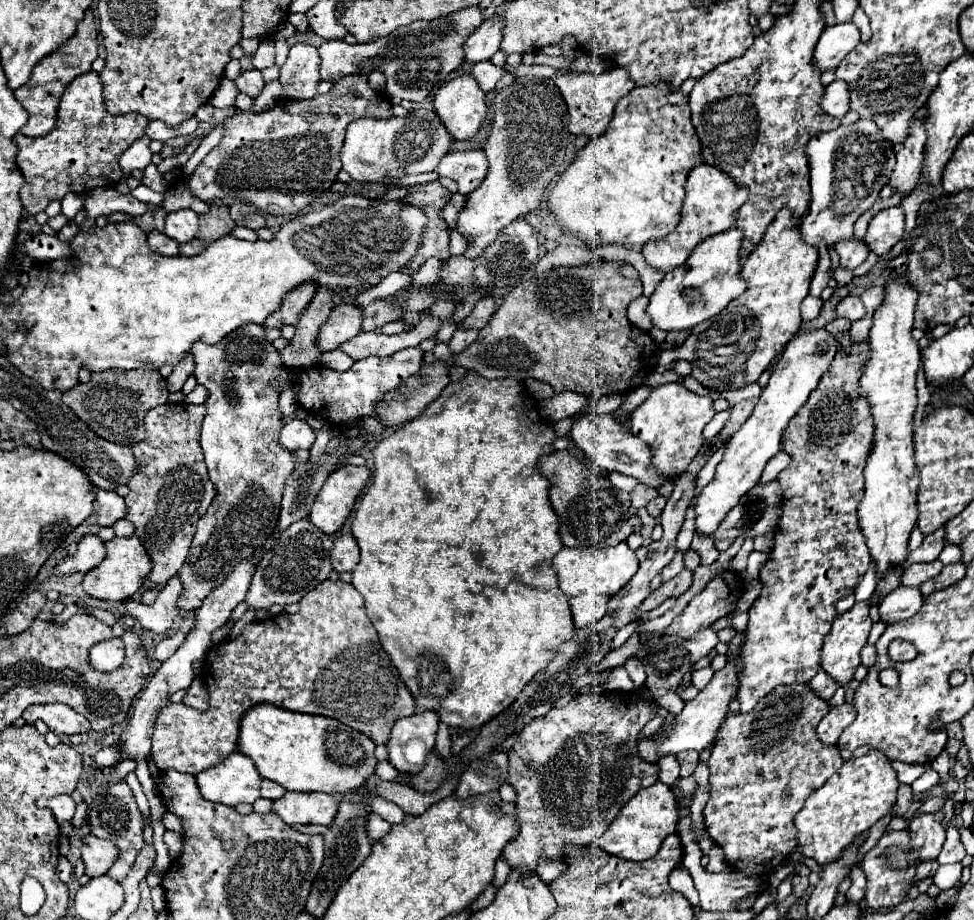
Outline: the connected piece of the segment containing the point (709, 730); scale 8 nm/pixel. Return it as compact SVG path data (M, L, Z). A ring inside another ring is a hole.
M736 633L736 637L728 643L728 665L714 673L712 681L698 693L696 699L692 699L684 705L684 711L662 731L662 735L658 739L648 737L648 739L638 743L638 753L642 755L644 761L658 761L658 757L662 757L662 755L678 755L684 749L702 751L702 749L714 745L716 731L720 729L722 719L728 715L728 705L738 695L740 675L742 675L740 655L742 655L742 643L744 641L746 641L746 635Z

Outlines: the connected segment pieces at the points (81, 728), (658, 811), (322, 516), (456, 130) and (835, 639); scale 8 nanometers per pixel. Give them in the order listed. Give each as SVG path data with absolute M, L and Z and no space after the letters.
M64 703L30 705L22 713L22 719L26 721L26 725L34 725L40 719L50 727L50 731L62 733L62 735L88 733L90 731L90 721L86 721L86 717L78 715L74 709L66 707Z
M658 781L652 787L638 791L638 795L634 795L634 799L630 799L630 803L622 807L618 819L610 823L608 831L596 843L610 855L630 861L646 861L658 853L662 841L668 835L676 833L676 825L678 825L678 805L674 793L668 785Z
M338 467L320 489L310 511L310 521L328 535L336 533L348 519L368 477L368 467Z
M464 73L436 91L434 111L454 139L472 139L486 117L486 93Z
M856 603L848 613L838 615L832 623L830 633L826 635L822 643L822 655L820 655L820 667L840 685L846 687L856 673L856 667L860 665L860 655L864 645L868 643L868 635L872 629L872 619L868 617L868 603Z

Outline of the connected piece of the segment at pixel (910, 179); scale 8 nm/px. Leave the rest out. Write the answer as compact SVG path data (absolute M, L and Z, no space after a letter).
M914 119L910 125L910 135L906 137L902 151L898 151L896 155L896 167L890 177L890 187L894 187L894 191L900 197L906 197L910 191L914 191L918 183L924 145L926 145L926 129L918 119Z

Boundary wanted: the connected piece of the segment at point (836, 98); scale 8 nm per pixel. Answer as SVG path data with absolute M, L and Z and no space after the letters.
M836 79L826 87L826 93L822 97L822 109L832 117L842 119L850 109L848 101L850 101L850 91L846 83L842 83L842 79Z

